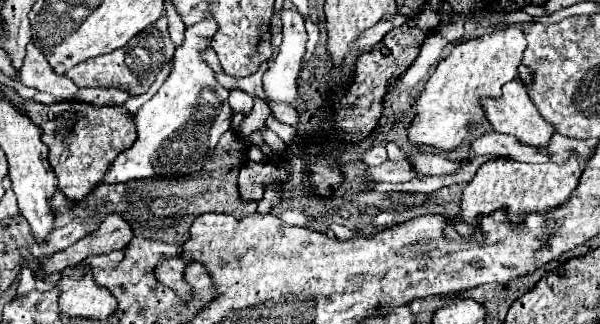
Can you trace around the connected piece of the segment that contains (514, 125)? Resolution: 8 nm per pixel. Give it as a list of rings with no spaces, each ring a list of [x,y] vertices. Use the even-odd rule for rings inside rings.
[[[519,78],[505,84],[501,98],[483,98],[481,108],[485,112],[485,118],[491,122],[493,130],[497,130],[501,134],[513,134],[515,138],[519,138],[521,142],[525,142],[529,146],[545,146],[553,134],[553,126],[547,124],[539,116],[533,100],[527,94],[525,84]]]

